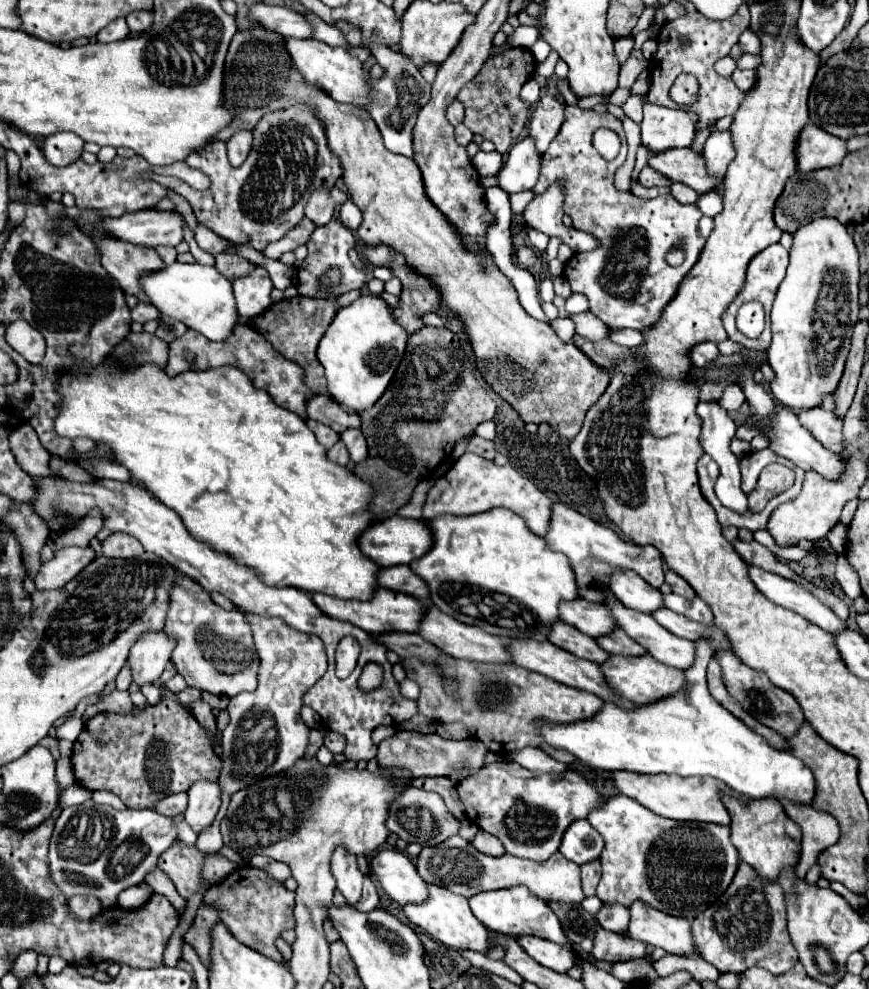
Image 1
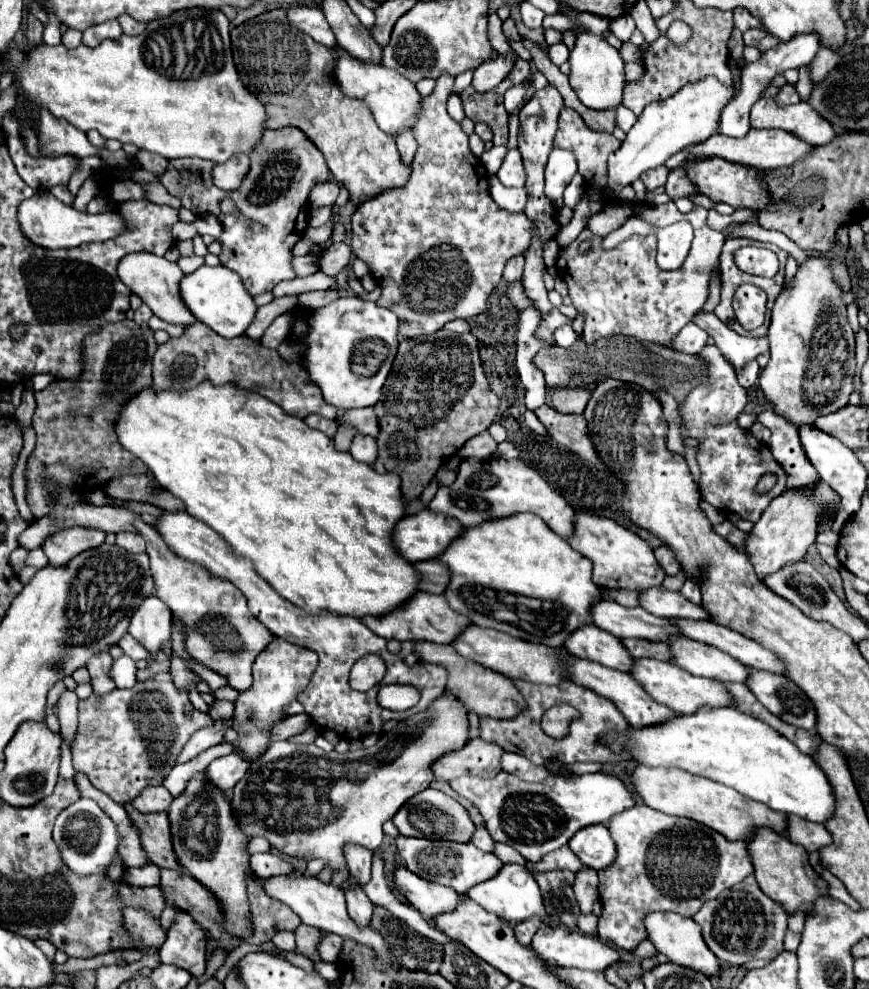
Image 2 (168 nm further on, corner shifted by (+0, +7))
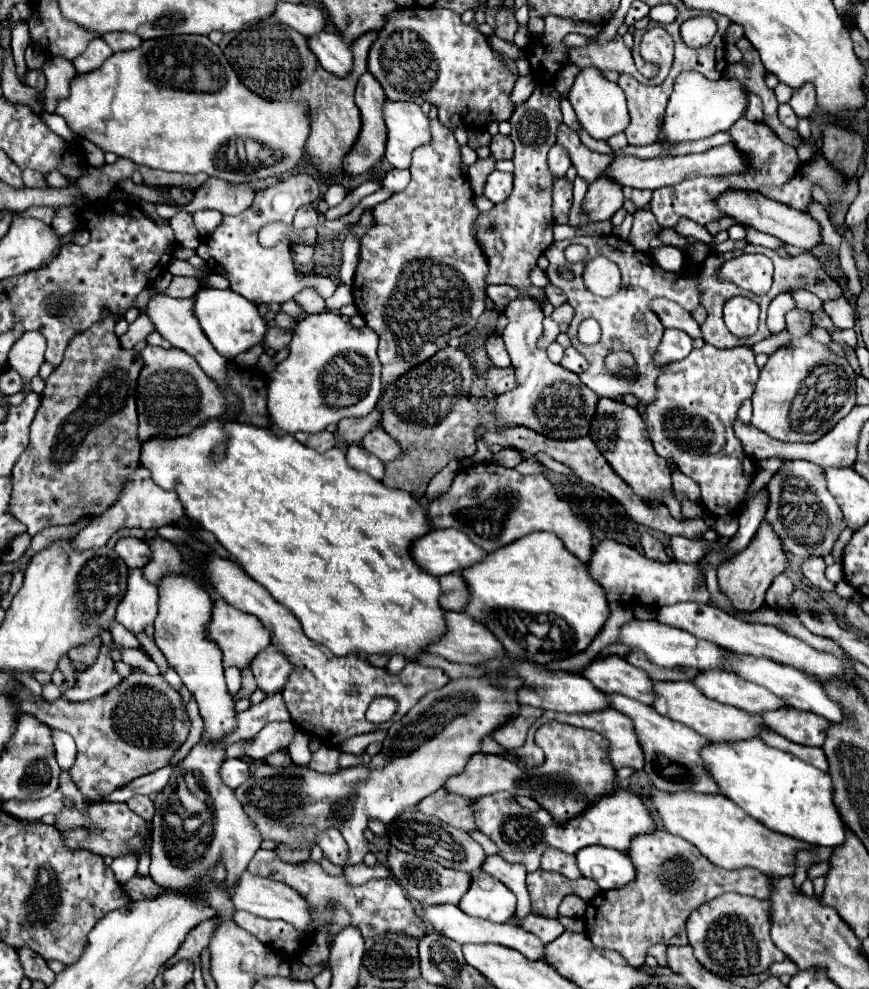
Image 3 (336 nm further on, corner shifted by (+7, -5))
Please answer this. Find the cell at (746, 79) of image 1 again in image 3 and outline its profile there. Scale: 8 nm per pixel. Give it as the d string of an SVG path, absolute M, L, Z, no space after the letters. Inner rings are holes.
M806 84L800 90L794 90L792 108L794 108L794 112L798 112L798 118L810 116L810 112L816 108L816 92L814 92L812 84Z

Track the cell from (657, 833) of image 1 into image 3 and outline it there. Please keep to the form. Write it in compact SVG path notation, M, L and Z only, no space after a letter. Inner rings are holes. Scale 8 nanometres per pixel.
M666 830L634 838L628 856L638 870L636 880L618 890L598 892L598 896L588 902L584 924L594 946L620 952L634 968L644 964L646 950L658 942L666 946L688 944L686 920L700 904L726 892L748 894L758 900L770 898L770 878L762 872L754 868L718 868L706 860L698 848Z

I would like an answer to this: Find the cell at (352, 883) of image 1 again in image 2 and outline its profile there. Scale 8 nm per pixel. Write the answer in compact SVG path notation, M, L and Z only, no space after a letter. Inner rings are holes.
M349 886L349 890L345 890L345 898L347 898L347 910L349 916L359 924L359 926L367 926L373 914L373 904L367 898L367 894L363 892L361 886Z

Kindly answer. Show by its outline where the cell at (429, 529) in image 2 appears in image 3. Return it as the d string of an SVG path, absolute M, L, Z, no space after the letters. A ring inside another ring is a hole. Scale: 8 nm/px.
M432 530L412 544L412 556L422 570L434 576L444 576L478 564L486 552L478 548L464 532Z

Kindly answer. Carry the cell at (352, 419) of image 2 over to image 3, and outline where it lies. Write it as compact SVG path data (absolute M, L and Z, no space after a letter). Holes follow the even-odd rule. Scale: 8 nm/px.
M376 428L370 434L366 434L362 438L360 446L366 448L368 452L372 452L374 456L378 456L382 462L396 460L398 452L402 452L402 448L398 448L398 442L394 438L390 438L382 428Z

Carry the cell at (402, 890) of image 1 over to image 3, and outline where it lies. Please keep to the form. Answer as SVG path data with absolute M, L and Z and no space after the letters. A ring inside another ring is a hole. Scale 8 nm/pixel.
M440 904L440 906L434 906L434 908L422 906L422 916L428 920L430 926L434 926L436 932L440 932L440 934L456 940L458 944L502 944L502 946L506 946L506 948L512 948L512 950L522 952L528 960L548 962L542 940L538 940L534 934L526 932L526 930L524 930L522 926L518 926L516 922L494 924L494 922L490 922L490 920L472 918L472 916L466 916L458 906L452 906L452 904Z

